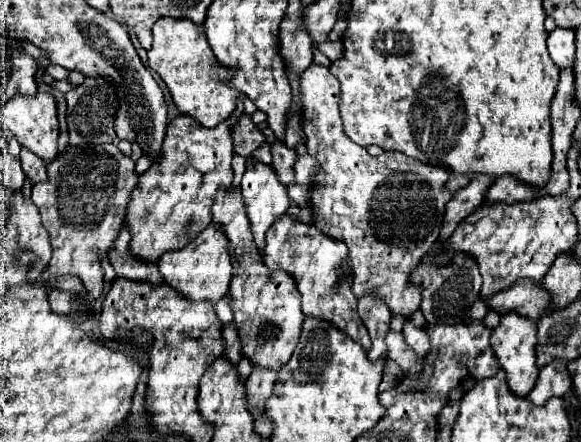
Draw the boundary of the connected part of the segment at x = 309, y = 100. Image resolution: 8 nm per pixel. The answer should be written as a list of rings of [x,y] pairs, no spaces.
[[[311,64],[303,76],[301,76],[301,100],[303,100],[303,132],[305,132],[305,146],[307,146],[307,152],[319,160],[321,168],[313,180],[313,186],[311,186],[311,208],[313,208],[313,224],[317,224],[317,228],[329,232],[329,236],[333,236],[335,240],[345,240],[347,248],[349,248],[349,268],[353,272],[353,292],[355,296],[363,296],[367,292],[375,292],[381,296],[381,300],[389,306],[391,314],[403,314],[405,318],[409,318],[411,312],[415,312],[421,304],[421,286],[417,284],[411,284],[411,272],[413,268],[421,262],[421,258],[425,256],[425,252],[429,252],[429,248],[437,242],[439,238],[439,230],[441,230],[441,224],[443,224],[443,214],[445,214],[445,206],[447,202],[451,200],[451,192],[449,188],[445,186],[447,178],[449,178],[449,170],[445,166],[427,166],[427,164],[419,164],[415,160],[407,160],[407,156],[403,156],[401,152],[383,152],[381,156],[371,156],[367,152],[367,148],[355,144],[345,132],[343,132],[343,124],[341,124],[341,116],[339,116],[339,84],[337,84],[337,78],[331,76],[331,72],[323,66],[317,66],[317,64]]]

